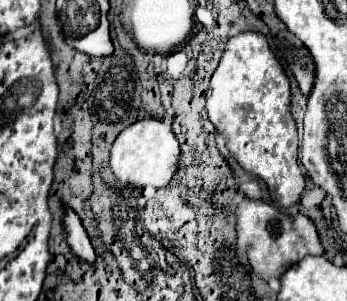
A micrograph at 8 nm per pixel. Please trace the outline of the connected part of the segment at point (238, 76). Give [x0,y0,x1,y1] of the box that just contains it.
[206,32,306,208]

